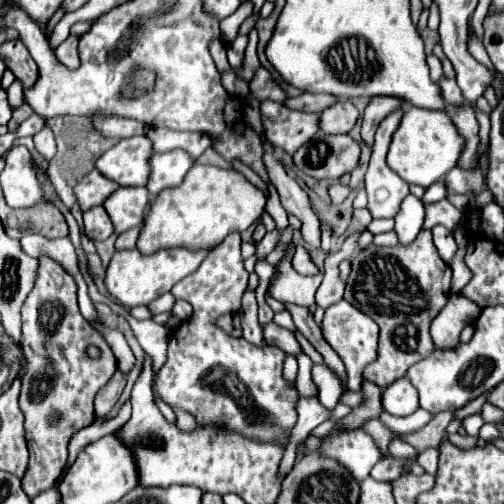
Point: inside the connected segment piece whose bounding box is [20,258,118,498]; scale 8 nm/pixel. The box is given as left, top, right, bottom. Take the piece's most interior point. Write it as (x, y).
(59, 375)

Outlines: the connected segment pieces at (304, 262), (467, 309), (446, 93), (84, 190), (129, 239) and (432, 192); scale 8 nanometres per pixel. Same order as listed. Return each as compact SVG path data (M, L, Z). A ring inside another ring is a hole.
M302 244L296 246L296 254L294 254L294 260L292 260L292 266L294 266L300 274L318 274L318 272L320 272L320 270L316 268L316 264L312 262L308 250L306 250Z
M452 294L448 304L440 310L440 314L430 324L430 336L434 340L434 346L440 350L456 348L458 336L466 320L480 312L482 310L474 302L466 300L462 294Z
M440 78L438 82L440 90L442 90L442 98L444 102L452 102L452 104L462 104L464 102L464 96L460 94L460 88L456 84L456 80L450 80L450 78Z
M92 170L88 176L84 176L74 188L78 204L82 210L104 204L104 200L116 190L118 190L118 184L114 184L112 180L102 176L98 170Z
M138 224L138 226L134 226L134 228L126 230L126 232L122 232L122 234L118 236L118 240L116 240L116 250L136 248L136 240L138 240L138 236L140 236L140 228L142 228L142 224Z
M438 180L436 184L426 188L426 192L422 196L422 204L432 204L432 202L438 202L442 198L446 198L446 188L444 188L444 182Z

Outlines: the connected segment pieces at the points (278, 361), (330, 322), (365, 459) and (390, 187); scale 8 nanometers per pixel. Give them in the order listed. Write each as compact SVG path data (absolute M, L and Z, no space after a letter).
M232 232L192 276L186 276L172 288L176 298L192 304L194 314L170 332L168 360L158 372L156 390L166 404L194 414L200 424L214 420L254 440L284 442L296 422L294 404L298 398L294 384L282 378L286 352L274 346L260 348L244 338L232 338L216 326L218 316L240 310L248 276L240 254L240 234Z
M340 300L340 302L332 304L330 308L326 308L324 322L322 322L322 334L324 334L324 340L336 350L336 354L342 356L346 370L350 370L350 376L348 376L350 390L360 392L362 380L364 380L362 372L370 362L376 360L376 348L378 348L378 326L376 326L376 322L370 316L356 310L346 300Z
M364 430L338 432L326 438L308 436L306 446L308 446L306 452L322 452L324 456L338 460L360 482L370 476L370 470L382 458L380 448Z
M396 110L386 120L382 120L382 124L376 130L376 138L374 138L374 146L372 146L372 158L370 158L370 166L366 172L366 194L368 194L368 206L366 208L368 208L372 218L394 218L398 214L402 200L408 196L408 184L386 164L386 152L390 148L392 134L400 124L400 118L402 118L402 110Z

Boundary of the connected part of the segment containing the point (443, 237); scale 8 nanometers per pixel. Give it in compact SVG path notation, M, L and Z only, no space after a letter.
M436 226L436 228L432 230L432 234L434 234L434 244L436 244L436 248L438 248L442 260L450 266L450 264L452 264L452 258L454 258L454 254L456 254L456 250L458 250L452 232L446 230L444 226Z

